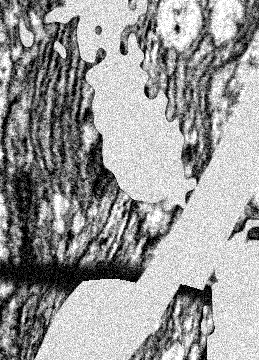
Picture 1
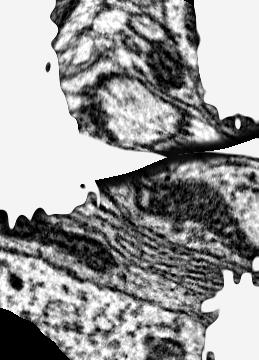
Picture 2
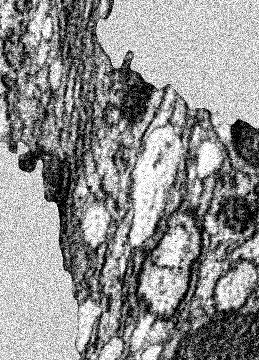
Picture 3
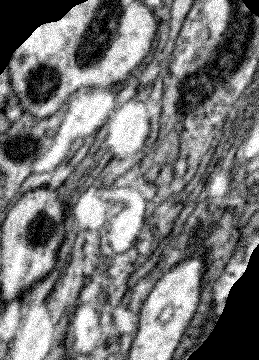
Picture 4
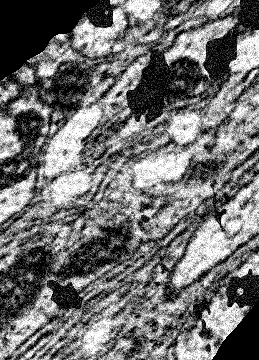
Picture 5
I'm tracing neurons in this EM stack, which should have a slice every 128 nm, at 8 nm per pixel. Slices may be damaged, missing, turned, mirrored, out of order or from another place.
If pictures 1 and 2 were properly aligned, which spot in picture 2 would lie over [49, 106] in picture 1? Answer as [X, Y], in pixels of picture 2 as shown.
[168, 262]

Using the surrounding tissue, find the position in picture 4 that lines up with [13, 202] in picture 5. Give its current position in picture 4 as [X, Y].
[126, 66]

